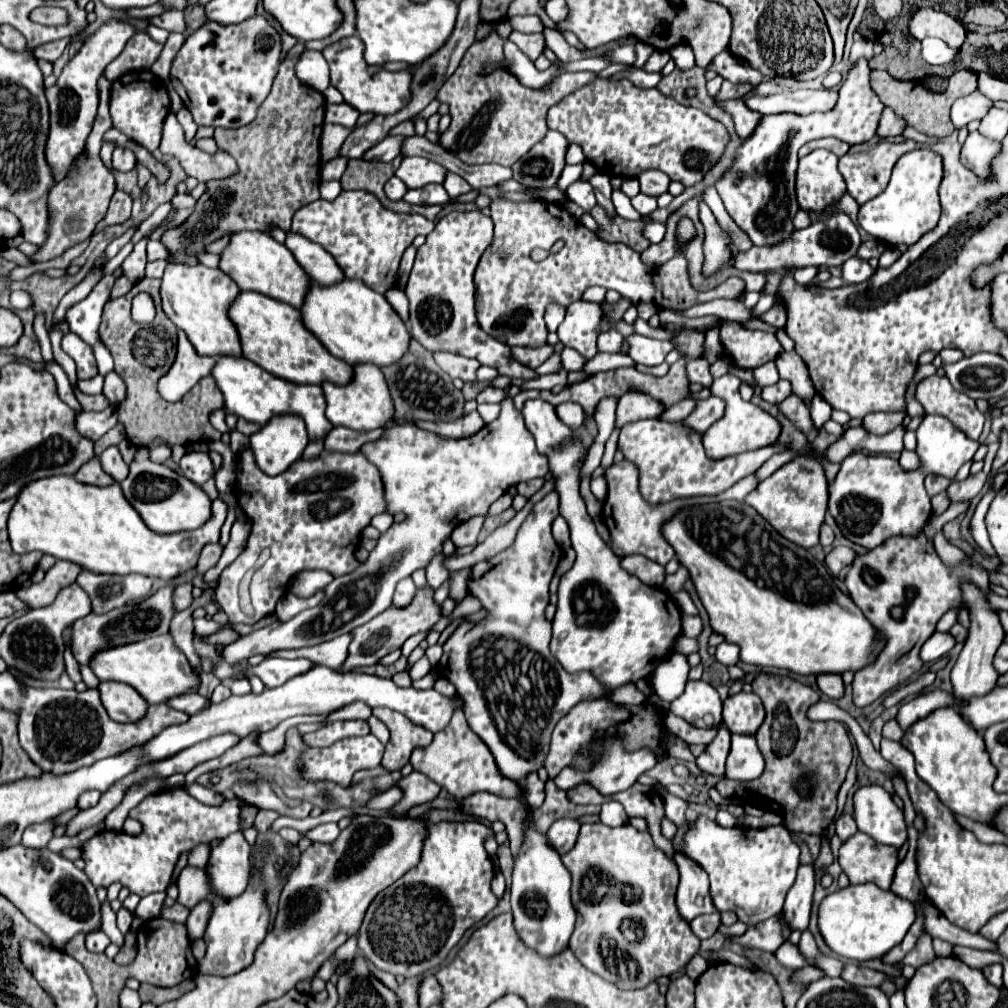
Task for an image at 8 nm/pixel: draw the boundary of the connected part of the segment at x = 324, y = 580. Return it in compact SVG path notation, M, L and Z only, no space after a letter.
M307 570L307 572L301 572L299 576L293 578L289 590L293 594L301 596L301 598L309 598L317 590L323 590L325 584L329 584L331 580L333 580L333 576L329 572L323 572L323 570Z

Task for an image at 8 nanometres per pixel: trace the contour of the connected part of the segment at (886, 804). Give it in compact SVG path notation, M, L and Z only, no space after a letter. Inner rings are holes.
M877 784L861 786L853 796L853 818L861 832L881 844L901 848L907 840L903 812L891 800L891 794Z

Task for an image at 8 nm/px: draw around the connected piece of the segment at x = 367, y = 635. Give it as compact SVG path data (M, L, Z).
M425 584L425 588L417 588L411 604L407 604L403 608L389 606L385 612L381 612L379 616L375 616L367 624L363 624L359 628L353 628L351 630L353 640L349 644L349 656L347 656L347 662L343 666L343 672L351 670L351 668L361 668L361 666L377 664L379 658L383 658L385 654L401 648L403 642L409 636L413 636L417 632L429 632L441 620L441 604L435 602L433 594L435 594L435 590L429 584Z

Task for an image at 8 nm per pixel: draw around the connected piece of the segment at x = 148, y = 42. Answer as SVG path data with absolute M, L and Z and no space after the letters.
M145 32L133 34L131 40L125 44L123 52L105 68L105 76L113 82L127 72L149 70L153 62L161 56L161 52L163 52L163 44L151 40Z

